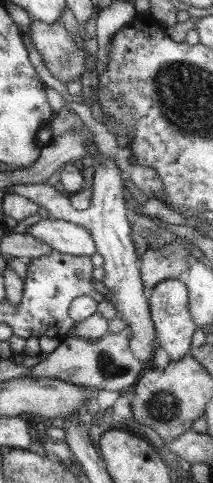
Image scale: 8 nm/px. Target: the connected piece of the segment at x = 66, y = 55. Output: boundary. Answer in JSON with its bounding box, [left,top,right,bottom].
[29,19,86,84]

